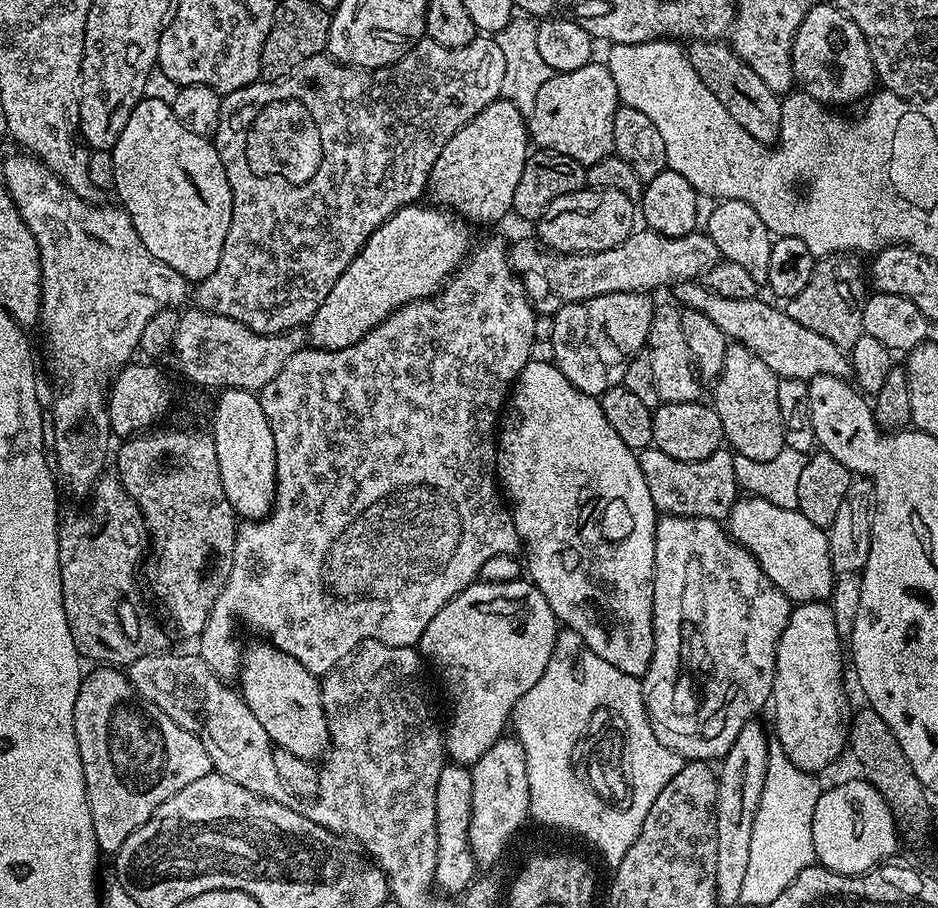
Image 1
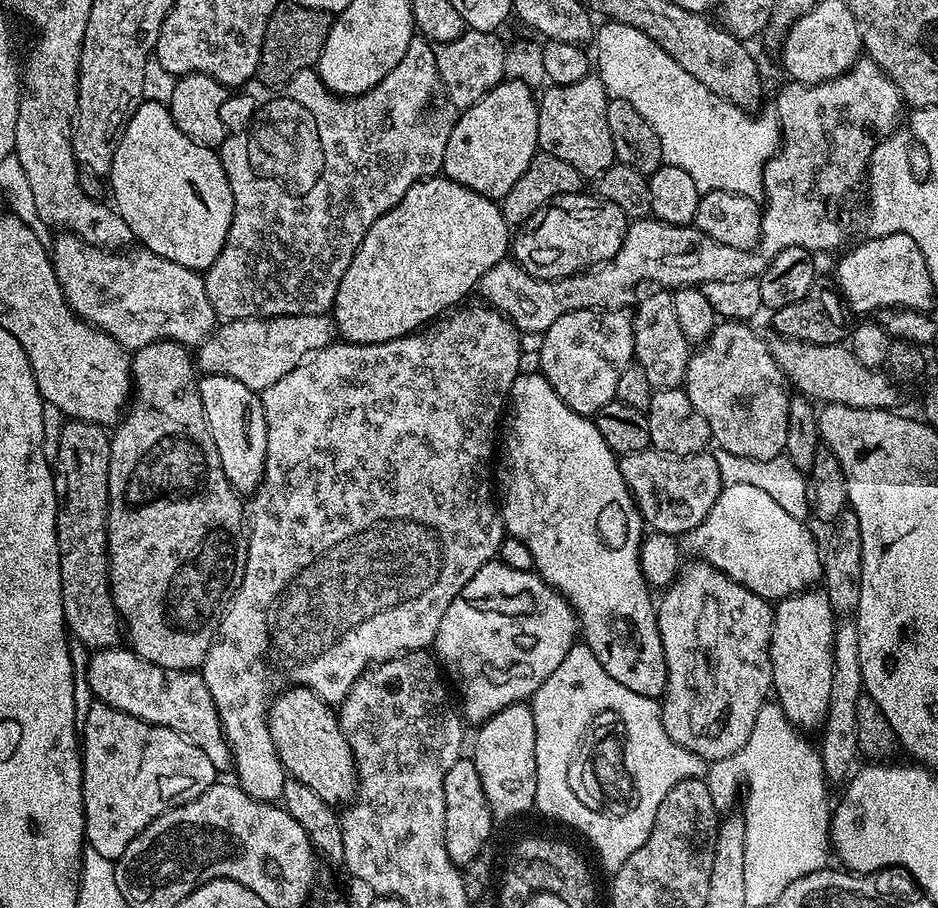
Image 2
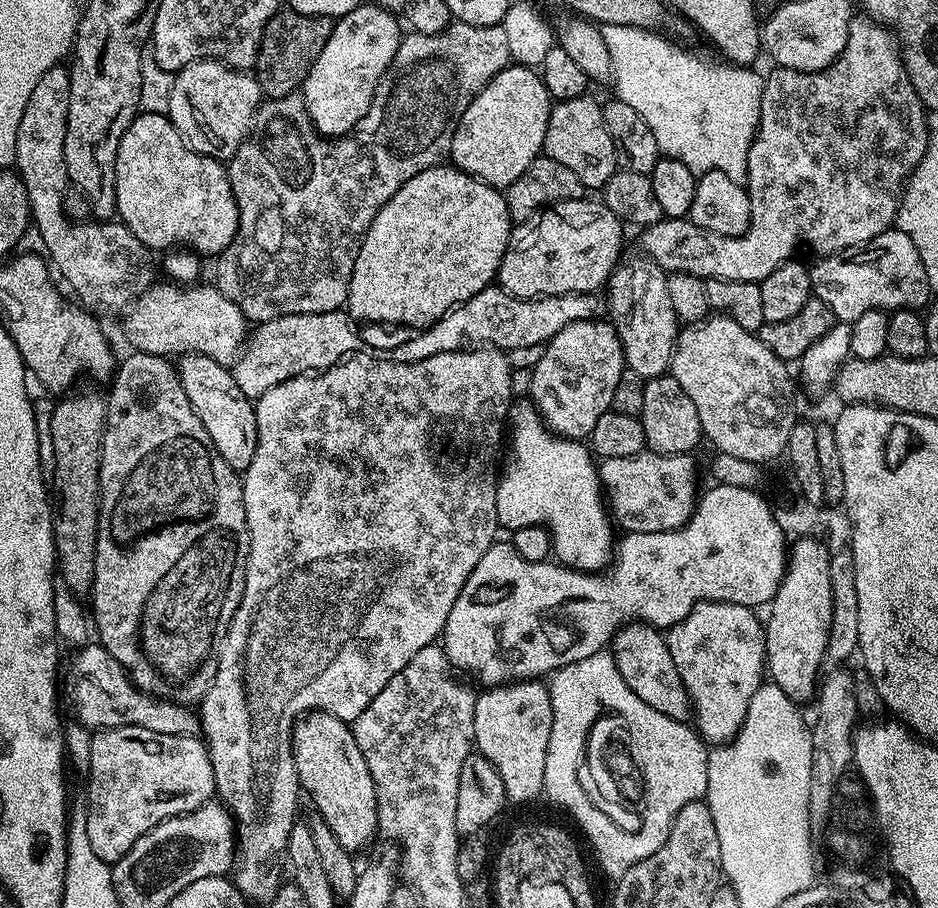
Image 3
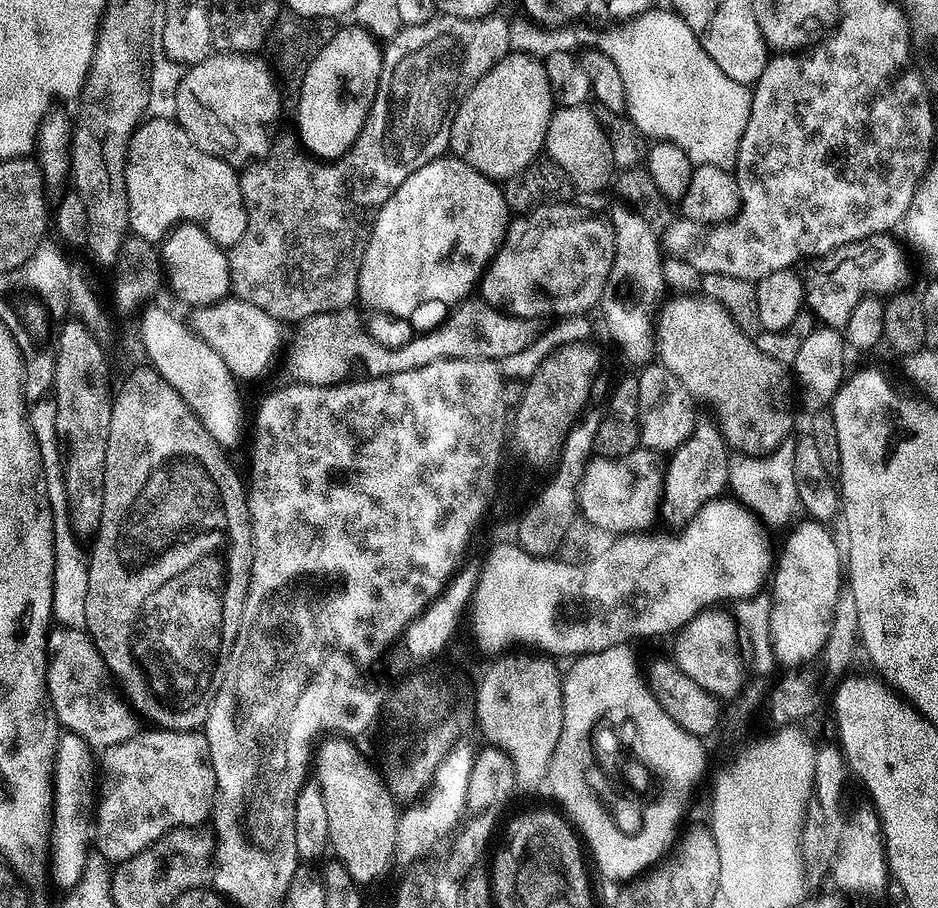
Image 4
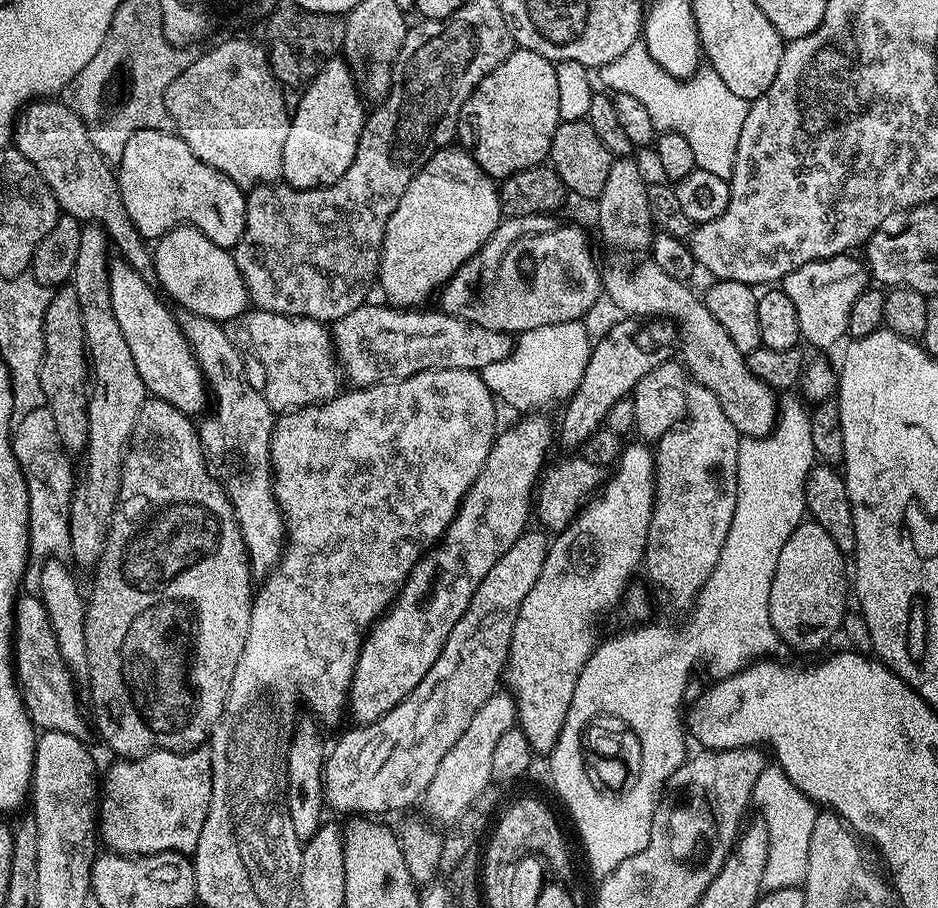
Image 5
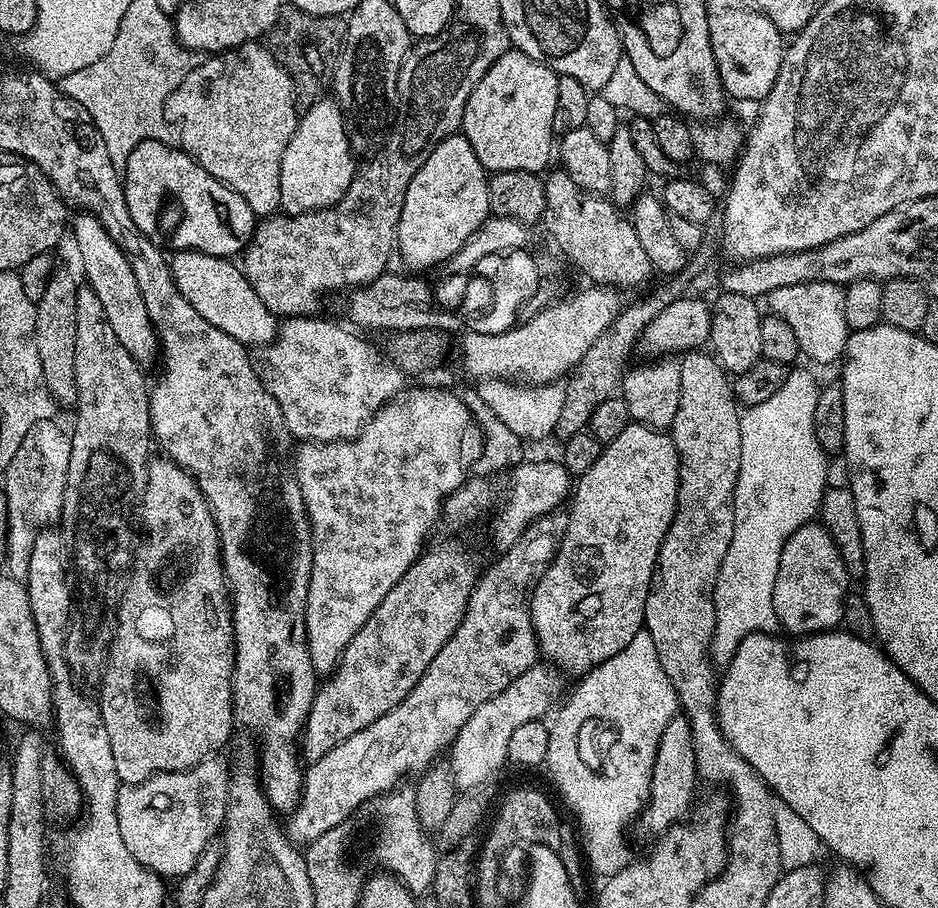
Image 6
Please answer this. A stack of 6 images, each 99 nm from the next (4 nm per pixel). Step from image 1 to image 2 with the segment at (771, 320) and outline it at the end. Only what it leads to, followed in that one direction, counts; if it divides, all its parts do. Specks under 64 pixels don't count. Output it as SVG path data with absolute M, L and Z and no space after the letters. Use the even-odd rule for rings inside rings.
M773 335L768 340L768 348L774 362L778 362L778 366L784 371L789 385L799 395L806 396L813 402L892 410L900 400L901 389L887 371L862 366L862 362L854 358L851 347L843 343L804 344L800 340L788 340L785 336Z

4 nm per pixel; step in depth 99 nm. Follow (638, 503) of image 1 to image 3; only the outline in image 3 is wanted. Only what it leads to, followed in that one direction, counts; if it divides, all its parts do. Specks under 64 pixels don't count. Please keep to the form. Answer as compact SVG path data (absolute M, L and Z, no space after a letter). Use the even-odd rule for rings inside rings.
M516 398L512 401L512 407L508 409L507 423L510 425L512 432L512 441L508 444L508 461L503 461L502 467L498 472L496 482L496 514L498 524L501 529L515 530L522 526L530 526L531 524L541 524L548 529L548 533L552 535L552 556L566 568L575 568L578 572L598 572L608 567L614 555L614 536L612 540L612 528L614 529L614 521L610 515L609 509L606 507L606 493L600 483L600 474L597 465L594 463L593 453L590 451L587 443L580 440L570 440L567 436L561 436L551 431L545 424L540 413L537 412L535 404L528 398ZM639 622L625 624L616 633L610 648L616 658L618 674L622 674L626 686L630 686L630 690L634 690L634 694L638 694L638 698L642 698L646 706L658 710L658 714L666 714L666 718L681 722L689 719L692 701L688 699L688 691L674 662L670 660L668 642L661 629Z

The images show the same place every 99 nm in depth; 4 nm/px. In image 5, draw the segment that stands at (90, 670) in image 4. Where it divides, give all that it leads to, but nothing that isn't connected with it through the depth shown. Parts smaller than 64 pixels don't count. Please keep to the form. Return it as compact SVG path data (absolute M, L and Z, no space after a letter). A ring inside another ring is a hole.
M21 595L16 601L16 614L12 626L12 654L16 678L20 686L20 696L24 699L24 708L28 711L28 717L33 722L44 723L44 726L51 726L57 732L65 732L71 736L83 737L84 716L76 709L76 688L74 677L60 657L58 642L54 638L54 630L50 626L50 618L46 614L44 604L40 601L39 595Z

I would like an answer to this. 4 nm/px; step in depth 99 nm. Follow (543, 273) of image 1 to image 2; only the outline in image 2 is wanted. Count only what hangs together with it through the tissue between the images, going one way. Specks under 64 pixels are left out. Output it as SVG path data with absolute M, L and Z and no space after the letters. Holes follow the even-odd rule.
M867 58L857 60L856 63L852 65L850 71L844 72L838 78L834 78L833 80L824 80L820 84L824 88L824 186L820 188L820 192L824 192L824 204L818 204L818 208L816 208L816 204L812 204L812 202L808 202L808 208L806 208L806 198L804 198L804 196L806 196L806 180L794 180L794 182L790 184L790 180L786 180L786 178L790 178L790 176L784 176L784 170L786 170L786 168L782 168L780 164L771 164L769 160L765 160L763 163L764 198L762 201L762 226L760 227L760 240L756 243L755 248L745 250L742 248L735 248L734 246L722 246L718 242L714 242L714 238L710 238L705 234L705 232L700 232L695 226L689 226L687 224L667 224L666 222L662 222L655 218L633 219L626 230L626 238L622 238L622 246L618 250L618 254L614 254L614 258L610 258L606 263L587 272L580 272L576 276L567 276L561 280L539 280L530 275L526 269L521 268L515 260L511 258L499 260L497 264L490 266L490 270L486 270L486 274L479 282L478 292L481 292L481 294L484 295L483 303L495 308L496 311L501 312L503 316L508 317L508 319L512 321L513 326L521 333L544 333L547 328L554 326L554 322L558 322L558 318L562 318L562 314L570 314L574 310L590 310L591 308L597 310L607 310L610 308L623 309L625 306L628 306L624 304L630 303L629 305L631 305L633 303L632 291L634 291L639 284L652 284L648 286L659 286L664 290L675 290L677 288L699 286L705 284L707 280L730 280L732 278L746 278L747 276L759 278L762 276L763 272L767 270L769 262L774 259L775 255L778 254L780 250L785 250L788 246L804 247L805 250L813 254L828 252L831 248L838 247L844 240L844 220L840 217L840 207L847 202L848 195L851 194L852 188L858 187L859 184L861 187L861 185L865 183L868 162L871 160L874 150L882 140L889 136L890 133L896 131L898 125L901 123L902 112L900 116L900 108L902 109L902 101L900 99L900 91L892 82L890 82L890 78L887 74L885 74L873 60Z

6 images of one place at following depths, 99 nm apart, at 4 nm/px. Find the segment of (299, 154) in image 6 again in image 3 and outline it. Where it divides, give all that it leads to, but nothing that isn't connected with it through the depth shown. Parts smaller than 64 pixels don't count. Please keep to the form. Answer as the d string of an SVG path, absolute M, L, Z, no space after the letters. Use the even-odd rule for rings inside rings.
M362 2L333 23L330 38L326 38L322 54L314 58L314 66L310 66L310 74L306 74L302 85L304 104L308 108L313 126L321 136L325 138L347 136L366 114L366 110L370 110L370 102L378 90L380 79L386 74L394 54L398 54L402 31L400 32L401 21L396 19L393 13L386 11L385 8L379 8L374 2Z

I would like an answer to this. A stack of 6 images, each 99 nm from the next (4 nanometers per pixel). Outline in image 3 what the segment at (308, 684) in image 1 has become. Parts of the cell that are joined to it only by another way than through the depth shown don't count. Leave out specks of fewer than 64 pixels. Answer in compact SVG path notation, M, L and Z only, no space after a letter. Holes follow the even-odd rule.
M310 712L297 720L292 730L292 753L294 766L298 770L301 789L316 803L315 811L334 830L334 838L342 842L346 851L356 854L372 839L378 836L378 814L376 813L376 791L374 778L370 778L370 770L366 766L366 758L362 758L362 750L358 750L358 742L354 738L351 727L345 721L334 718L325 712Z

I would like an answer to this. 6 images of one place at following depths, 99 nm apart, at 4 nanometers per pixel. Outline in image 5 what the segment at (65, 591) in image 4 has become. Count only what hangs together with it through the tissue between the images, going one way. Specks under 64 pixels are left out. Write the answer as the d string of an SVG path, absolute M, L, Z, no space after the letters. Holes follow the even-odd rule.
M47 406L33 410L32 413L19 417L15 421L14 431L11 433L12 437L12 453L18 462L20 472L24 476L26 482L26 490L28 491L28 562L29 565L39 566L45 564L46 561L53 558L64 558L71 553L72 547L70 546L70 506L72 505L72 494L74 491L74 479L72 480L72 466L68 462L70 460L69 453L65 452L62 442L58 438L58 426L54 426L54 418L50 414Z

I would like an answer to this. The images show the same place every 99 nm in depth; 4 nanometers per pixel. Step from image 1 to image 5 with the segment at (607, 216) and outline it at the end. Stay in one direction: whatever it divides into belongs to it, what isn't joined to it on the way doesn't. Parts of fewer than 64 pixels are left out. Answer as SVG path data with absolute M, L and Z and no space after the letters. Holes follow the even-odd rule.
M551 215L501 219L495 234L484 243L478 253L480 269L476 276L488 288L481 290L470 316L478 326L486 326L486 330L519 334L554 323L583 321L586 317L584 315L595 306L596 299L601 299L602 272L599 267L596 269L596 260L592 257L587 234L578 228L552 228L552 220ZM523 256L528 256L532 263L532 277L525 288L524 280L520 277L520 259Z

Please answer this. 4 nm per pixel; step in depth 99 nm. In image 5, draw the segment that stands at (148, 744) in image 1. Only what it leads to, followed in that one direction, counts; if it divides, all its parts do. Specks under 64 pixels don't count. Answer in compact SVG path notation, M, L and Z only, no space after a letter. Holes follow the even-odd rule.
M201 746L190 752L148 752L145 756L120 758L115 762L102 776L99 839L122 856L195 853L212 797L211 747Z

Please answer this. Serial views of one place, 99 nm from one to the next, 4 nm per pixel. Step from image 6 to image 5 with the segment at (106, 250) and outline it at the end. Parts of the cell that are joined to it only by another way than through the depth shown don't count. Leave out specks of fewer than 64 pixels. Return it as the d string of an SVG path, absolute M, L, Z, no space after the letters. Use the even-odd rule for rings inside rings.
M123 258L113 259L109 263L108 281L114 318L118 318L118 327L126 337L126 346L130 346L134 366L138 366L138 374L142 374L145 389L155 399L170 402L170 406L174 406L185 416L199 417L209 407L210 393L207 384L204 383L204 375L196 356L186 342L174 312L172 316L157 289L148 288L149 281L146 277L135 272Z

